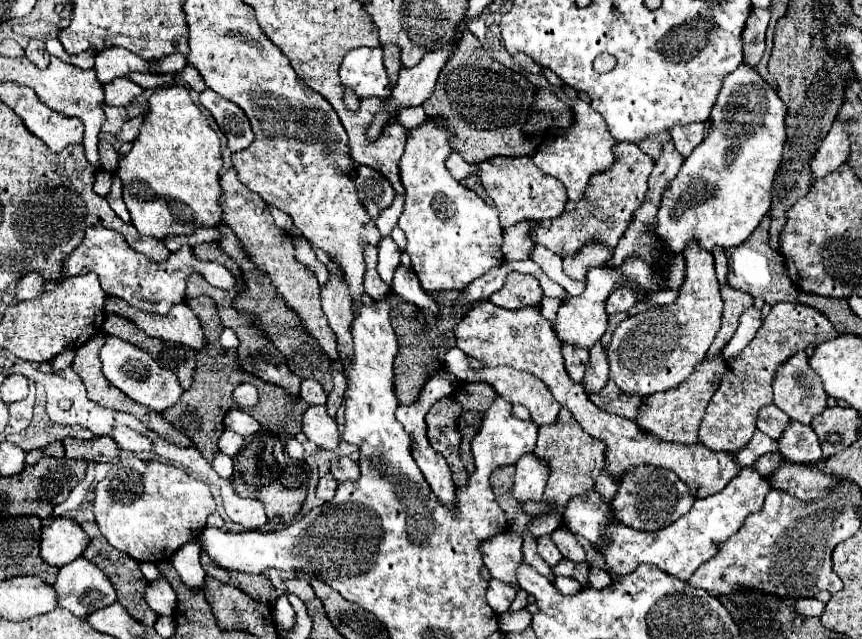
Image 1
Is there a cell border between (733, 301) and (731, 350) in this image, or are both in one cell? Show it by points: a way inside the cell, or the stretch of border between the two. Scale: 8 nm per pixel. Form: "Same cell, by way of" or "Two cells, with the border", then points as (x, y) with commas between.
Two cells, with the border (722, 352), (734, 336), (734, 333), (736, 333), (740, 317), (753, 307)

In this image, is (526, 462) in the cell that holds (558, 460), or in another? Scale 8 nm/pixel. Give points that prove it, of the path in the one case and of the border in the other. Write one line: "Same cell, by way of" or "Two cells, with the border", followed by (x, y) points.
Two cells, with the border (523, 504), (543, 501), (544, 491), (548, 484), (550, 466), (545, 459), (538, 457), (534, 452)

